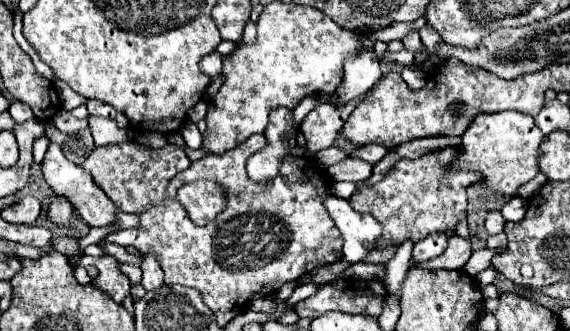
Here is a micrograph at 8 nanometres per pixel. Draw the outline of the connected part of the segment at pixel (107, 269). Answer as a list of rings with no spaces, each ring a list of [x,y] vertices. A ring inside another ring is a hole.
[[[84,255],[82,257],[82,267],[94,265],[98,267],[100,275],[92,279],[92,285],[98,287],[100,291],[108,293],[116,303],[122,303],[122,299],[130,293],[130,279],[120,271],[120,263],[112,255],[102,255],[102,257],[92,257]]]

